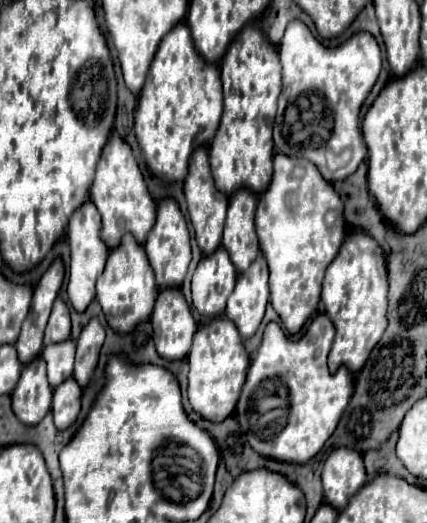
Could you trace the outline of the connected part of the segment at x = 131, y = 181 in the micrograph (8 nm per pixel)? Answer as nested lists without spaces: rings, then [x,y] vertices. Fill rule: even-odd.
[[[115,135],[105,145],[103,157],[97,165],[95,181],[91,187],[91,201],[95,203],[95,207],[101,215],[101,239],[105,241],[105,245],[109,249],[119,247],[125,233],[131,233],[139,245],[145,243],[147,233],[155,225],[157,205],[147,191],[147,185],[137,167],[137,161],[131,153],[131,147]]]

